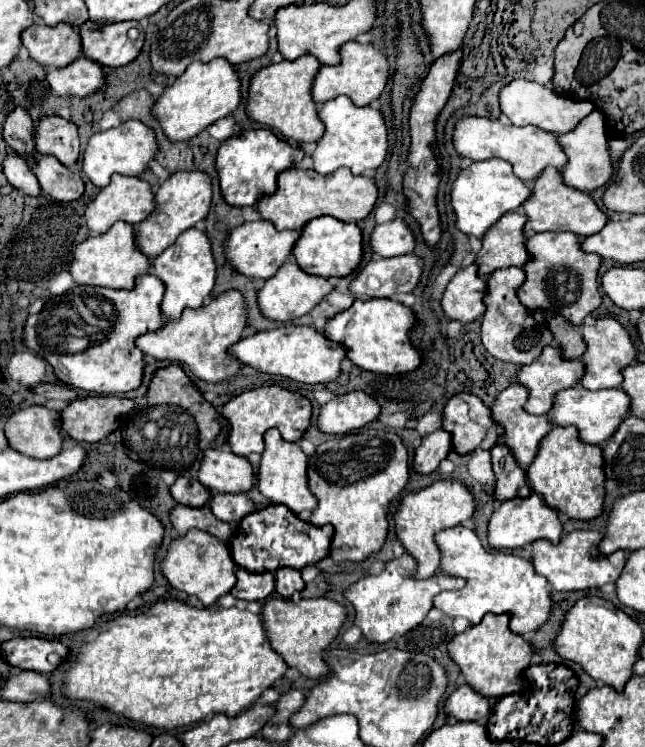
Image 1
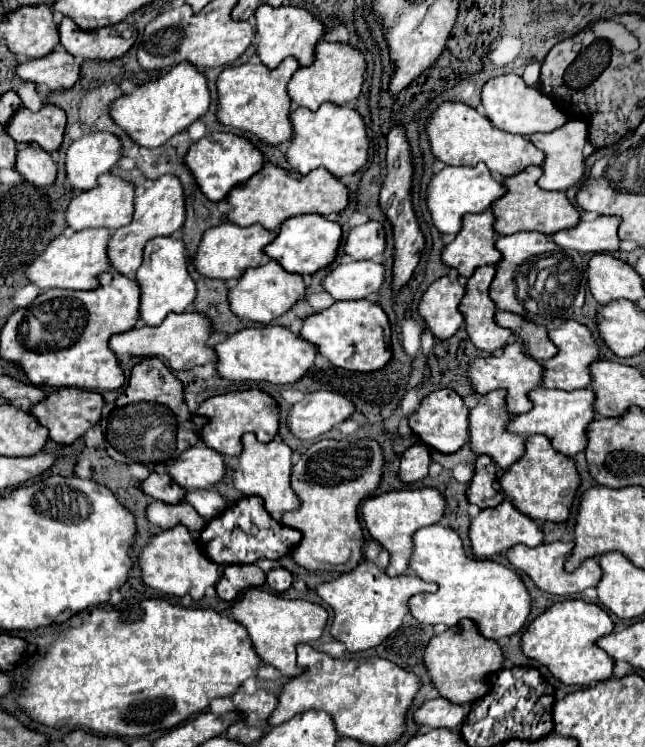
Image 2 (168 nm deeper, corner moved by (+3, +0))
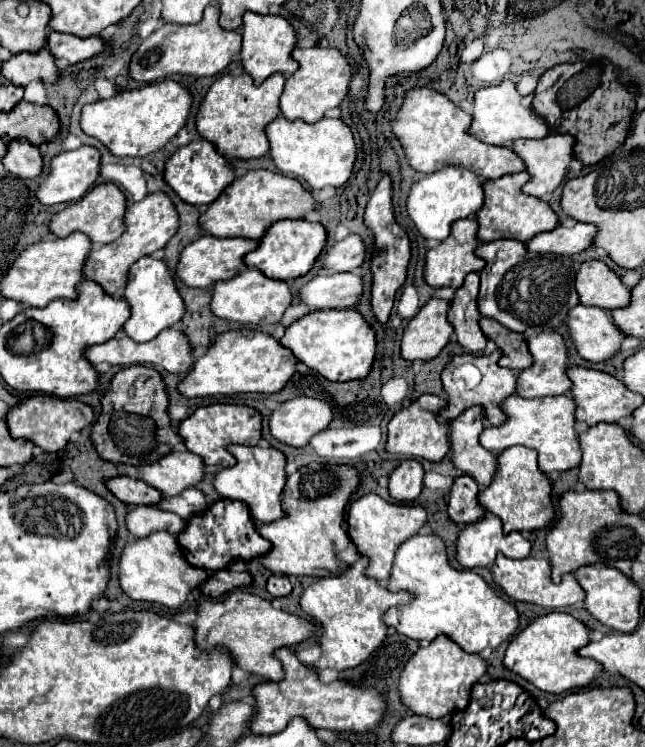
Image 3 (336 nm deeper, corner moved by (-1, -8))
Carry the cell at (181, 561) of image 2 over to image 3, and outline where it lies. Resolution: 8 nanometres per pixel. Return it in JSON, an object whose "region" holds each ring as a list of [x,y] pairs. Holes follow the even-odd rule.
{"region":[[[153,532],[147,538],[139,538],[133,544],[125,546],[119,564],[119,582],[127,596],[133,600],[159,602],[169,608],[179,608],[191,590],[199,588],[205,580],[209,580],[209,572],[203,568],[195,568],[185,560],[181,546],[177,544],[177,536],[169,532]]]}

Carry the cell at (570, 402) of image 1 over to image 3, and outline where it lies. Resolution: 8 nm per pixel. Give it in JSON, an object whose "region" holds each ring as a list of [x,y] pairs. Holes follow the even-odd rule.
{"region":[[[561,394],[561,396],[545,396],[545,398],[521,398],[511,396],[503,402],[505,414],[509,420],[503,426],[487,426],[481,434],[481,444],[493,452],[503,452],[509,446],[523,444],[529,448],[535,448],[539,452],[539,466],[543,472],[563,472],[573,466],[579,466],[581,462],[581,448],[579,448],[579,436],[575,432],[575,404],[573,396]]]}

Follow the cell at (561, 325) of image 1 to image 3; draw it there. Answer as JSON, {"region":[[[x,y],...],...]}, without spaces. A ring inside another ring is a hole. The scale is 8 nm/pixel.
{"region":[[[481,318],[481,330],[503,350],[501,364],[511,370],[525,370],[533,364],[533,356],[529,356],[529,348],[525,344],[525,336],[519,332],[511,332],[495,320]]]}

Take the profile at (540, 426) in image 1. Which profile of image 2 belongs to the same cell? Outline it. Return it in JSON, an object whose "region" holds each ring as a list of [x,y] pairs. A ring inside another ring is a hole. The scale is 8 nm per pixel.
{"region":[[[491,390],[487,392],[485,396],[479,398],[477,406],[471,408],[469,412],[469,448],[475,452],[475,454],[487,454],[487,456],[493,456],[493,462],[497,464],[499,470],[507,470],[513,462],[517,462],[523,454],[523,436],[517,436],[517,434],[509,434],[505,430],[505,424],[507,420],[511,418],[505,408],[501,408],[505,400],[505,392],[501,390]]]}

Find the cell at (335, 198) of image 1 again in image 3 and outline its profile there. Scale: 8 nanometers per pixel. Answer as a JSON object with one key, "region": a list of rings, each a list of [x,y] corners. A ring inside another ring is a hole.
{"region":[[[251,170],[245,176],[237,178],[225,192],[219,196],[217,202],[209,206],[205,214],[201,214],[201,226],[205,232],[211,232],[217,238],[253,238],[259,240],[271,224],[283,218],[305,218],[311,210],[317,208],[317,200],[311,192],[303,190],[301,182],[271,170]]]}

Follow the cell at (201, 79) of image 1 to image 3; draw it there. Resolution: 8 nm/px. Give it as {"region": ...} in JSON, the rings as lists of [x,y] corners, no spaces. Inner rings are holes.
{"region":[[[175,80],[147,84],[137,90],[119,92],[109,100],[87,104],[81,114],[81,128],[85,134],[101,140],[115,156],[147,156],[161,150],[187,124],[193,106],[189,88]]]}

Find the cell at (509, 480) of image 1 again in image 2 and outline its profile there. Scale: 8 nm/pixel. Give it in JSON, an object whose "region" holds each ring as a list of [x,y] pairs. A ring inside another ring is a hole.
{"region":[[[477,456],[475,472],[467,488],[469,504],[483,508],[493,508],[503,500],[503,492],[497,486],[497,468],[489,456]]]}

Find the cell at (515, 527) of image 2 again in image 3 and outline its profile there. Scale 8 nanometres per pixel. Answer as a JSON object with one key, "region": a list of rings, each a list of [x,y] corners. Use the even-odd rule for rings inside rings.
{"region":[[[487,512],[483,520],[467,524],[457,538],[457,560],[465,568],[491,566],[497,554],[509,558],[527,558],[531,542],[521,532],[503,532],[499,516]]]}

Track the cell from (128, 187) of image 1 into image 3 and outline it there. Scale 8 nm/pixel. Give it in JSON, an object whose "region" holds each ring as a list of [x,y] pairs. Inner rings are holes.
{"region":[[[101,182],[95,188],[91,188],[81,200],[73,202],[65,210],[57,212],[53,216],[49,228],[59,238],[69,236],[71,232],[79,230],[79,232],[85,232],[95,246],[103,246],[103,244],[113,242],[125,230],[125,208],[127,208],[127,200],[125,200],[123,192],[111,182]]]}

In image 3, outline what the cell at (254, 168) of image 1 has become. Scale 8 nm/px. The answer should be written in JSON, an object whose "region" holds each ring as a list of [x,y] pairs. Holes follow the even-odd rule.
{"region":[[[193,140],[191,144],[175,150],[167,164],[165,164],[165,180],[167,184],[181,196],[181,200],[201,206],[201,204],[213,204],[221,192],[233,184],[233,180],[237,178],[235,168],[229,164],[229,160],[217,152],[215,144],[211,144],[209,140]]]}

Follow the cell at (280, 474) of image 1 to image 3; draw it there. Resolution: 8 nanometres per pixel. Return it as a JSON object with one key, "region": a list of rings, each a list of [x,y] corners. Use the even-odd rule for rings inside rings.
{"region":[[[233,444],[229,446],[229,452],[237,458],[237,464],[233,468],[225,468],[215,478],[215,490],[223,498],[241,500],[249,506],[251,516],[257,522],[273,522],[281,516],[285,516],[285,510],[281,506],[281,492],[285,488],[285,454],[277,448],[261,448],[261,446],[241,446]]]}

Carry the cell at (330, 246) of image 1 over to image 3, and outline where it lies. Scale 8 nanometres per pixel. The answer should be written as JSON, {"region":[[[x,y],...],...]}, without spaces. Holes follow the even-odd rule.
{"region":[[[279,220],[259,240],[257,250],[245,256],[247,266],[259,268],[265,276],[275,280],[291,280],[305,276],[327,244],[327,230],[319,222],[309,220]]]}

